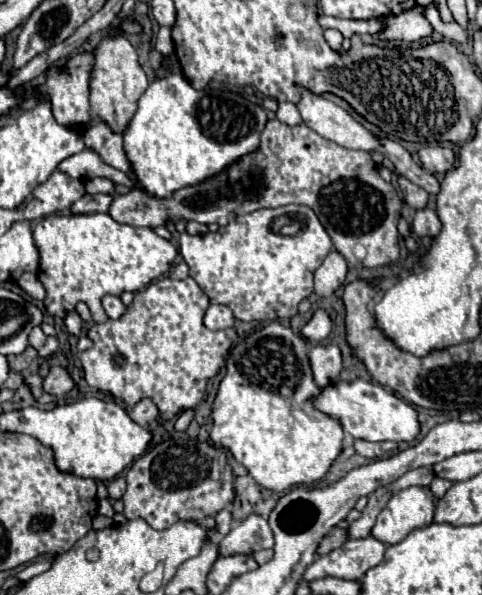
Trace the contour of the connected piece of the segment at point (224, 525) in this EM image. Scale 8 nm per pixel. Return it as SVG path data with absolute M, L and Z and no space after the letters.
M222 510L220 514L216 514L216 530L218 532L230 532L232 530L232 514L228 510Z

